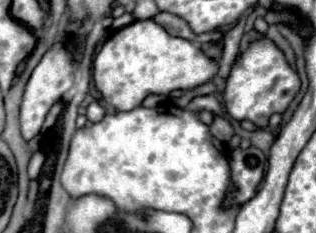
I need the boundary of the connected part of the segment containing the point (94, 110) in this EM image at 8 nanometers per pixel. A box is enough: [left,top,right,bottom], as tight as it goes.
[87,102,105,122]

